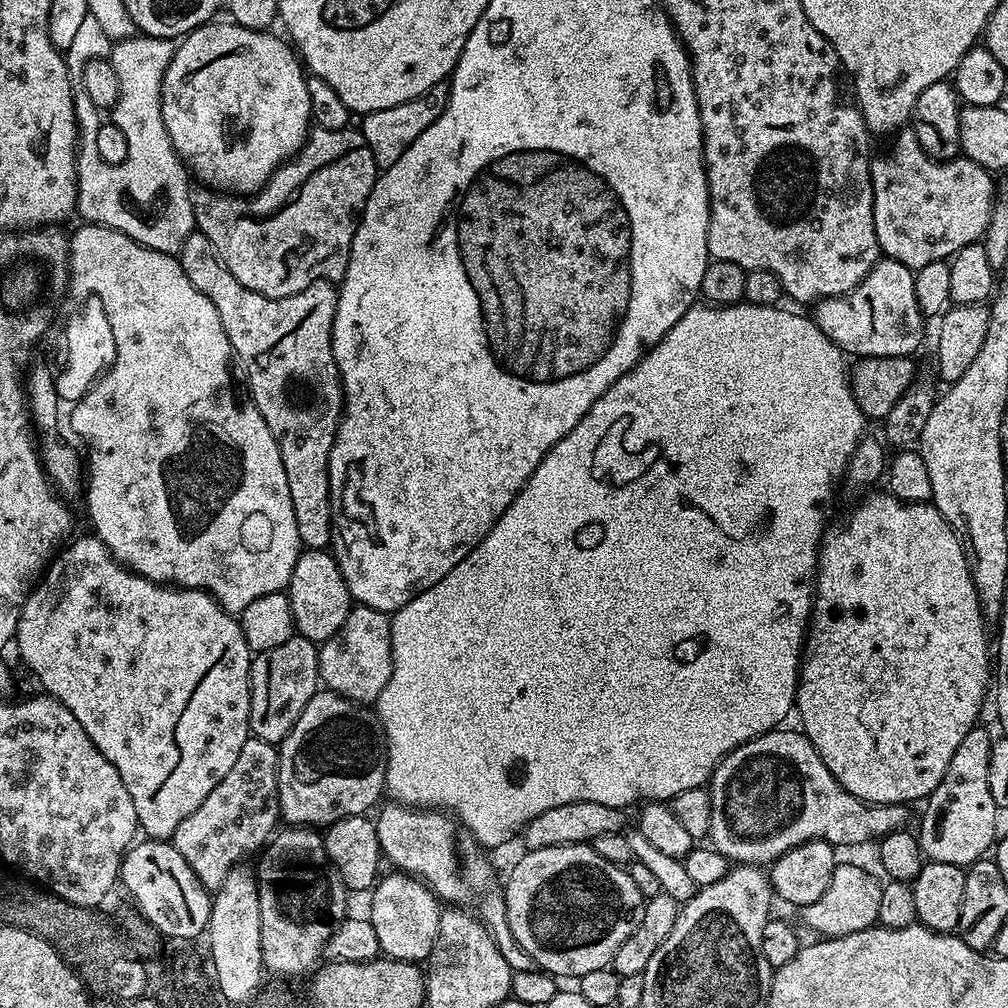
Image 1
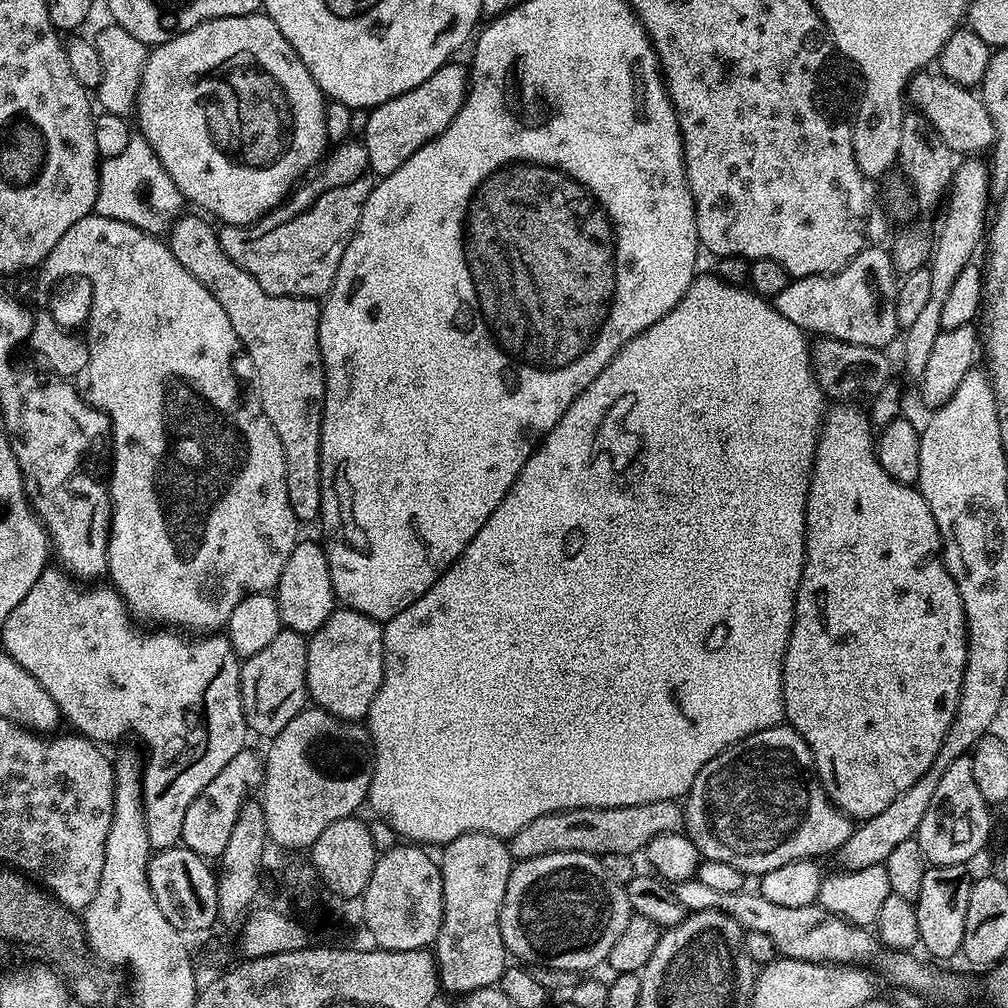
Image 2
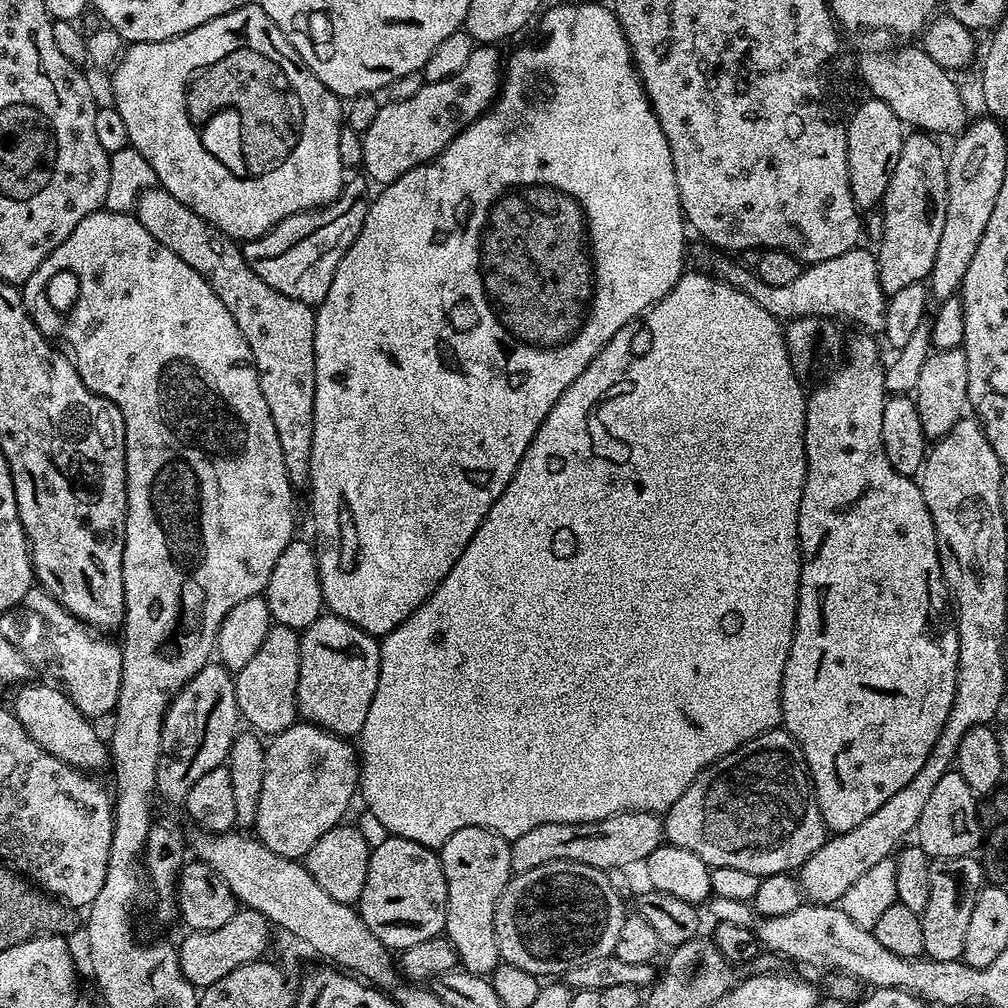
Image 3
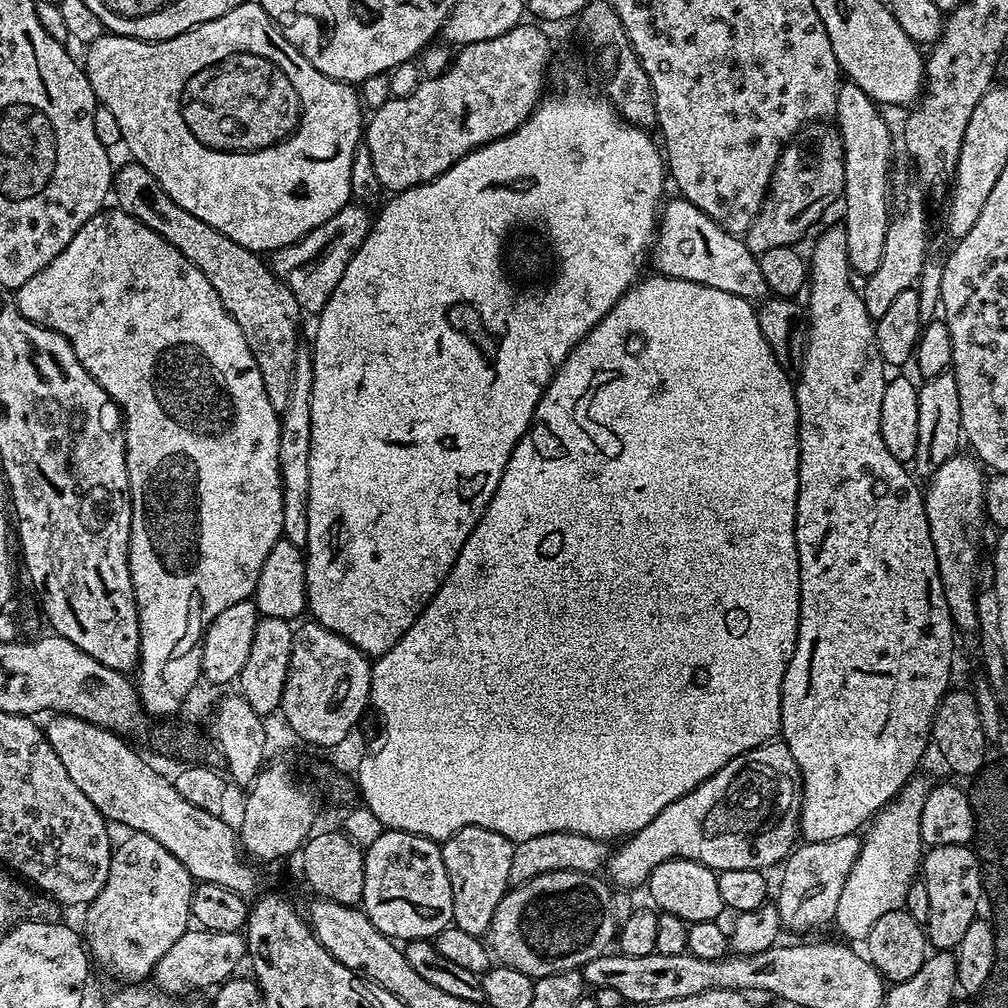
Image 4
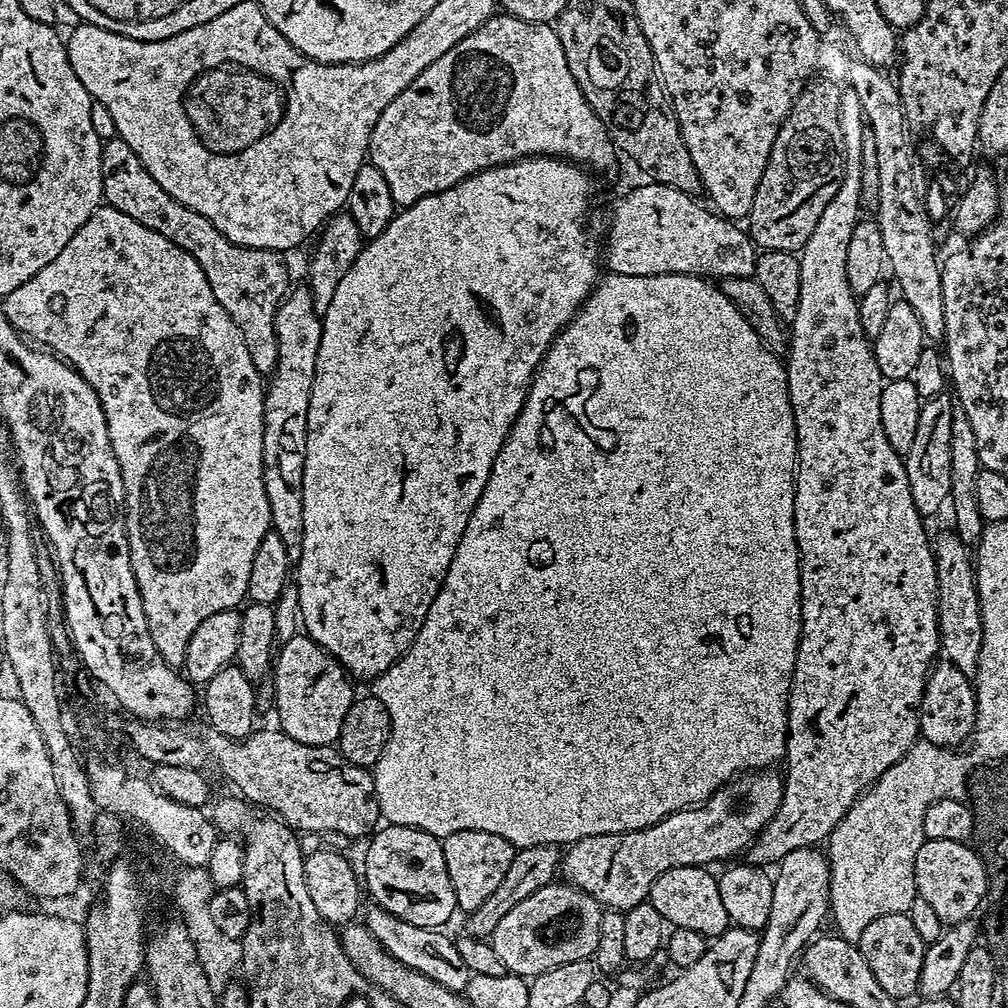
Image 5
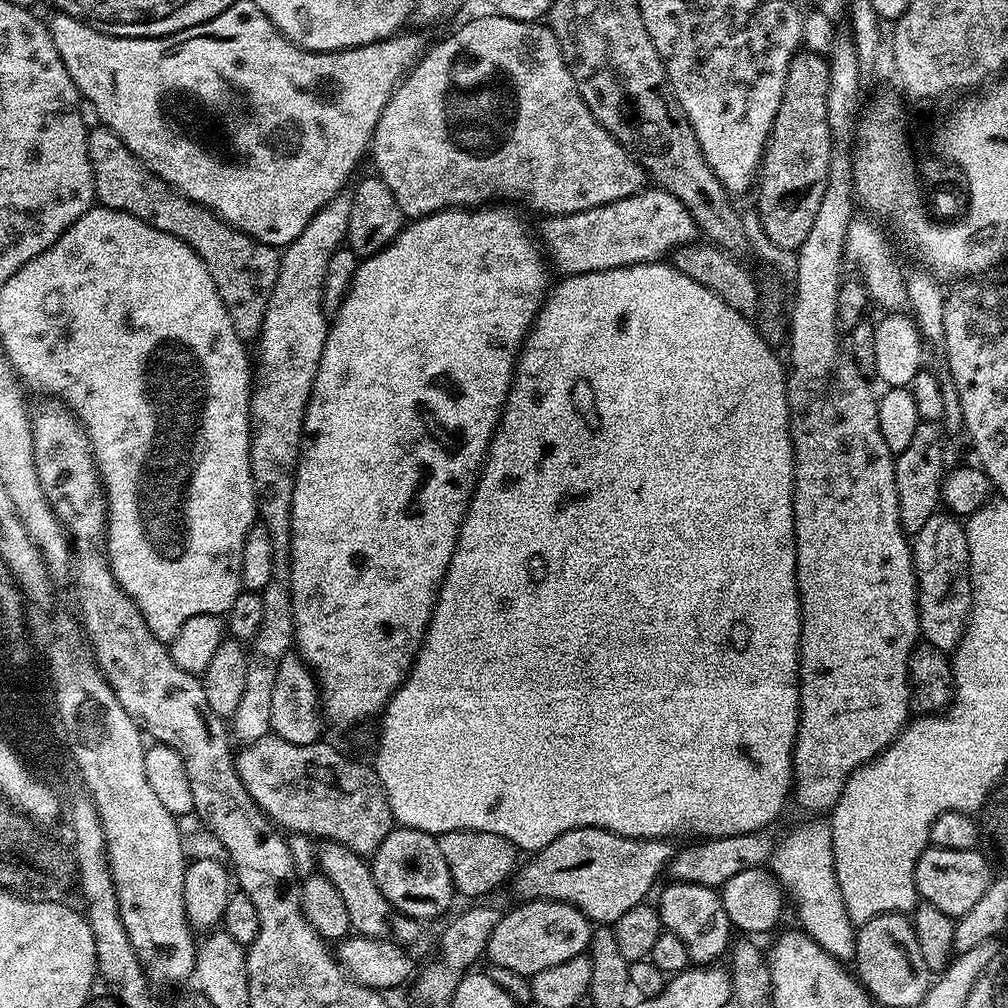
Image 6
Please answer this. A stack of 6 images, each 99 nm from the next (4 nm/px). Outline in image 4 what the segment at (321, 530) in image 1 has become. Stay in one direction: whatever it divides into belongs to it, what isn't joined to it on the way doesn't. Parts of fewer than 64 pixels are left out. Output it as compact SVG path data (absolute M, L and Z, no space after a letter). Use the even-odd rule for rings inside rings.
M128 162L128 165L121 169L119 167L113 177L113 191L114 198L116 196L118 200L117 207L121 211L138 218L142 226L150 226L154 234L166 238L170 246L177 248L187 260L198 266L198 270L202 270L202 274L206 274L206 282L214 286L218 298L222 298L222 306L226 306L234 322L238 322L238 326L242 329L242 335L246 337L246 346L250 346L250 354L254 354L254 362L258 362L258 370L262 374L262 382L266 386L266 398L270 398L270 406L274 406L277 410L284 409L292 394L294 362L298 351L296 331L300 328L300 316L302 317L301 306L294 298L294 294L274 275L265 261L264 264L260 261L263 259L257 253L246 250L246 246L238 246L238 242L230 242L226 234L214 230L214 226L206 226L206 222L202 222L202 218L194 218L190 210L182 210L182 206L178 206L168 197L166 190L158 186L156 179L142 165Z

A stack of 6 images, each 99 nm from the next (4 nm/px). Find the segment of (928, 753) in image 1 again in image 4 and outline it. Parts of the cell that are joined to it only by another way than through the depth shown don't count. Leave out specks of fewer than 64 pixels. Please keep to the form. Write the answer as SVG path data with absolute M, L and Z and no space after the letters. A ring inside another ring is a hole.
M843 226L836 228L828 228L816 240L816 245L812 248L812 256L810 255L810 279L806 285L806 343L804 345L804 365L800 371L798 379L795 381L796 405L798 406L798 422L800 423L800 469L798 470L798 502L796 503L796 549L798 550L798 562L800 563L800 625L798 626L798 634L796 635L796 645L794 646L794 654L788 663L788 669L784 675L782 682L782 702L780 703L780 730L779 735L782 742L790 750L790 754L794 754L794 762L798 762L798 770L800 771L800 783L802 791L800 793L800 836L807 842L830 842L830 838L842 838L843 836L851 836L859 833L871 821L872 817L880 811L889 801L895 799L904 785L917 775L916 767L920 764L920 759L924 756L924 751L930 748L932 738L932 723L936 717L938 706L942 702L942 698L950 690L948 684L952 680L952 647L955 646L956 640L952 637L954 633L954 625L952 615L946 606L946 594L942 586L942 578L938 574L938 562L934 554L934 542L930 534L930 526L926 518L926 510L924 509L924 492L915 484L913 473L908 472L905 465L898 458L894 458L894 454L890 454L890 450L886 450L886 442L882 442L882 430L880 423L882 422L882 394L884 393L884 385L886 383L886 365L882 354L878 350L878 342L876 341L876 325L870 318L870 314L864 305L863 295L852 285L854 281L854 273L848 266L848 255L846 254L846 230Z

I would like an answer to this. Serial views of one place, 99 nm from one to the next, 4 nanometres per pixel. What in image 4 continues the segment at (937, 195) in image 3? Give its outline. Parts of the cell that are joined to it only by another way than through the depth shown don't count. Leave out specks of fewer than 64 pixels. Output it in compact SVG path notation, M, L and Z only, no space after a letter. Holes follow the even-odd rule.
M908 192L900 201L895 201L894 211L891 213L888 229L886 230L886 250L882 250L882 262L878 270L870 274L862 284L864 305L873 322L886 314L888 307L898 299L902 290L913 287L920 278L923 263L928 258L928 241L930 227L928 228L928 212L920 201L916 192Z

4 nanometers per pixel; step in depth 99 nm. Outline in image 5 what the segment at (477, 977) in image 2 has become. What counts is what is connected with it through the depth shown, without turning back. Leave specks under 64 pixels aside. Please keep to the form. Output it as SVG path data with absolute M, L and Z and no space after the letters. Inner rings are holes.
M458 830L458 834L443 837L442 843L446 874L450 874L450 886L454 886L457 909L464 914L478 910L501 884L506 870L510 870L517 848L506 838L498 838L498 834L486 834L486 830Z

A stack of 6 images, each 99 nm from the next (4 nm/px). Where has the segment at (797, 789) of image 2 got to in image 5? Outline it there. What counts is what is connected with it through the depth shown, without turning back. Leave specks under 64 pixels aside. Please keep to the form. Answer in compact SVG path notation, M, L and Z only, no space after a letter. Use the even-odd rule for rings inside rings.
M775 767L758 768L753 771L745 772L741 775L734 776L732 777L731 780L728 781L728 783L722 785L719 788L719 790L716 791L716 793L711 796L710 799L703 800L701 804L695 805L693 807L683 808L682 810L678 810L677 812L671 812L670 815L667 816L666 818L662 818L658 822L654 822L654 826L646 826L645 828L643 828L642 830L638 830L637 832L619 832L618 834L598 834L594 838L582 838L578 842L574 842L573 844L567 845L566 851L563 853L563 856L560 862L560 872L562 873L563 879L567 881L567 883L572 884L575 888L581 888L583 892L585 892L586 894L590 894L590 898L594 898L605 909L627 910L627 909L633 908L634 906L638 906L639 904L643 904L645 903L645 901L647 901L648 895L650 894L650 890L654 886L654 882L658 882L658 878L662 878L662 874L666 874L666 870L670 870L671 868L698 868L701 866L713 866L712 864L718 863L719 860L729 859L728 861L731 861L733 858L736 858L736 857L731 858L731 856L736 856L739 854L739 852L740 852L740 855L747 853L748 847L755 842L756 835L759 834L761 830L763 830L764 827L766 827L766 825L770 822L770 818L774 818L774 814L778 810L778 806L780 805L780 803L782 802L782 798L784 797L784 777L783 775L781 775L779 771L777 773L776 771L777 769Z

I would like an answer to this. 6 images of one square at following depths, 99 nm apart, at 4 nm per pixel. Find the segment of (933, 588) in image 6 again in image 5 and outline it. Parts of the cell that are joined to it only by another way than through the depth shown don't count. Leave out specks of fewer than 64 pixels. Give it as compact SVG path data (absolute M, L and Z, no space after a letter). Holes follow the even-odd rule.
M955 531L942 532L937 538L935 535L932 545L936 560L940 652L952 665L958 666L958 670L972 678L976 674L982 644L980 599L977 597L974 564L969 549Z

